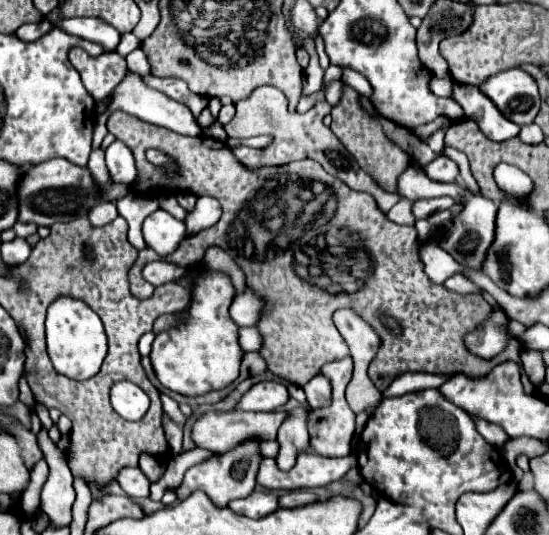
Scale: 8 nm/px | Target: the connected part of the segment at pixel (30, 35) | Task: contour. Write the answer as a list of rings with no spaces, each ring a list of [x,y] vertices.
[[[44,18],[40,24],[24,24],[24,26],[20,26],[20,28],[16,30],[16,36],[18,36],[20,40],[34,42],[34,40],[42,38],[44,34],[48,34],[52,28],[54,28],[54,26]]]

